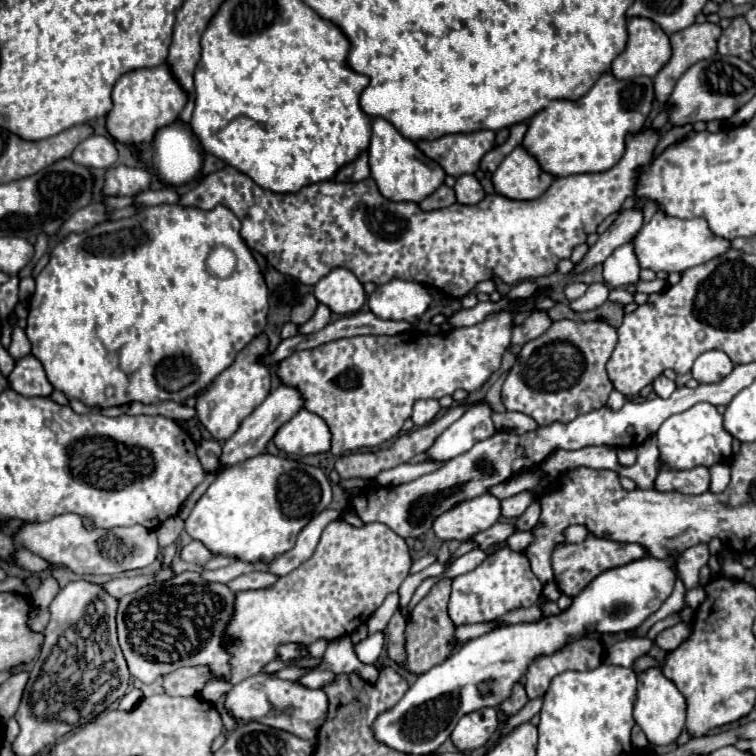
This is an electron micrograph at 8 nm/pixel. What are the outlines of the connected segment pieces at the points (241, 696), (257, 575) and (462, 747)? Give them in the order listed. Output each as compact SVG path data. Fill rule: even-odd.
M256 674L240 684L236 684L226 698L228 712L238 722L260 722L272 728L286 730L302 740L316 738L320 726L324 724L326 710L328 710L328 698L322 690L310 690L300 686L298 682L288 682L280 678L272 678L268 674Z
M250 572L234 578L232 582L228 582L228 586L232 592L242 592L242 590L254 590L254 588L268 588L276 580L278 578L270 572Z
M482 708L460 718L452 732L452 742L460 752L482 748L496 732L498 720L494 708Z

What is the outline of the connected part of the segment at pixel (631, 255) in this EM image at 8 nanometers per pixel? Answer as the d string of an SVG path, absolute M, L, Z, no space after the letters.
M632 242L622 244L604 260L604 280L612 288L638 282L638 272L640 264L636 260L636 252L632 252Z

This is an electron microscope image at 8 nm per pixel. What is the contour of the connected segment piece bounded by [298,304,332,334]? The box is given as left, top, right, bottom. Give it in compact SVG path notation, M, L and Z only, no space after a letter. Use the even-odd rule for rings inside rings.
M320 304L318 310L316 310L316 314L308 322L304 322L304 324L298 326L298 334L312 334L312 332L318 332L318 330L326 328L328 322L330 322L330 314L332 314L330 308L324 306L324 304Z

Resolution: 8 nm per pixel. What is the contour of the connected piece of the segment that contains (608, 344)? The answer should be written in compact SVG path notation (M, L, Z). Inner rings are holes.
M602 320L554 322L548 332L522 346L512 372L502 386L502 402L506 410L532 416L540 426L554 422L568 424L576 416L606 406L608 394L614 390L606 362L618 342L616 328Z

